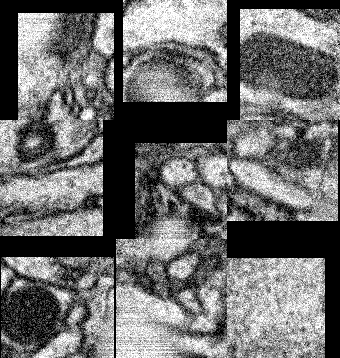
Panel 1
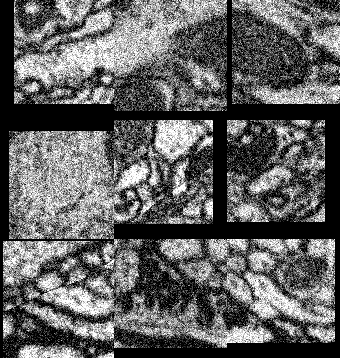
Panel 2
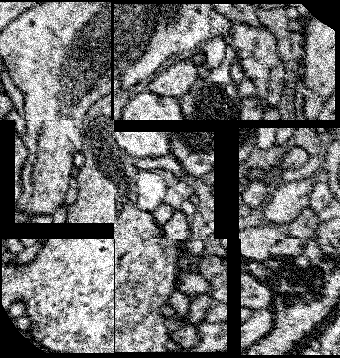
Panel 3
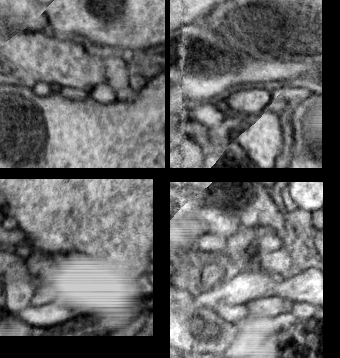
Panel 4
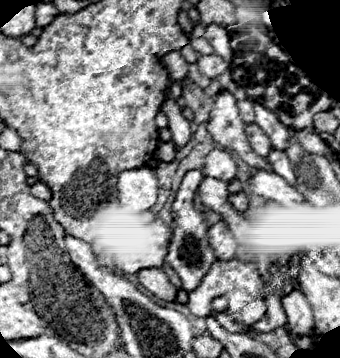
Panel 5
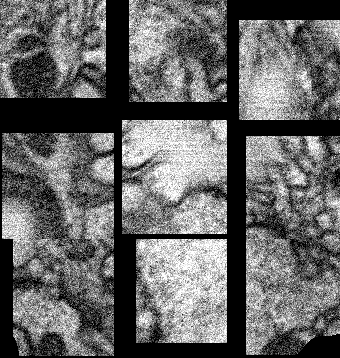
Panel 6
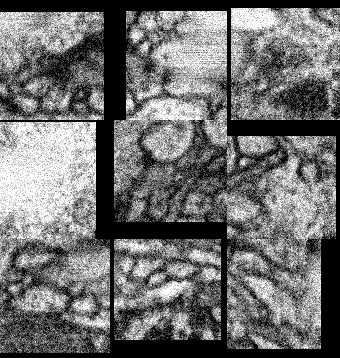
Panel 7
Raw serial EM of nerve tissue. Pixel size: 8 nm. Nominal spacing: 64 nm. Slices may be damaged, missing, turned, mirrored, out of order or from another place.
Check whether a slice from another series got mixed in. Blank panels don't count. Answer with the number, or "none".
none

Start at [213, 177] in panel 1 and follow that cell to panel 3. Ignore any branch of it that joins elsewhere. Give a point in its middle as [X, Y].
[286, 204]

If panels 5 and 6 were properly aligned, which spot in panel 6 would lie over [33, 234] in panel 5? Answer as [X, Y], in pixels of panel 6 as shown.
[74, 248]

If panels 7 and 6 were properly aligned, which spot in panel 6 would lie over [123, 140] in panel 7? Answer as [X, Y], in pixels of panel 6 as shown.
[179, 220]

